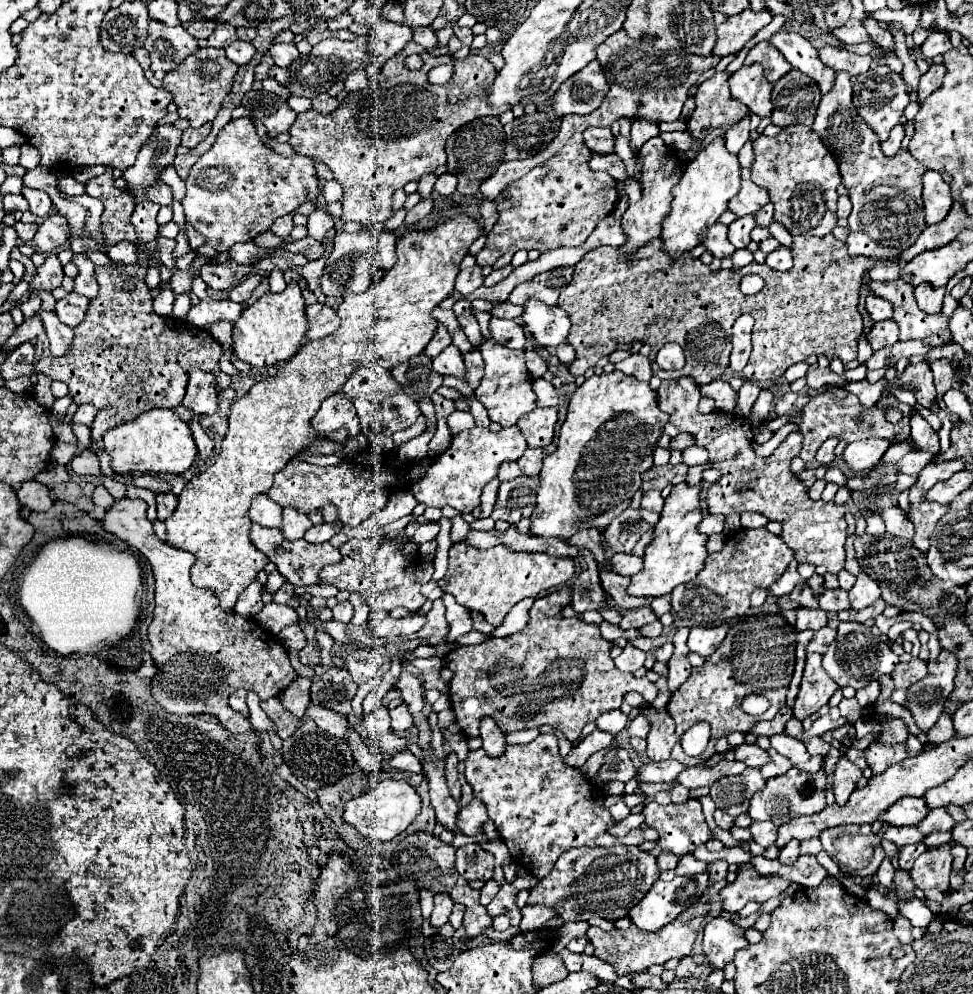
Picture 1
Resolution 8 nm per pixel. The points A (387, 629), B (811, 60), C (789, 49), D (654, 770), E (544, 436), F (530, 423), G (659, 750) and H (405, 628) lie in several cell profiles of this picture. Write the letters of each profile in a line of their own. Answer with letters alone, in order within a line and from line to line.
A H
B C
D
E F
G

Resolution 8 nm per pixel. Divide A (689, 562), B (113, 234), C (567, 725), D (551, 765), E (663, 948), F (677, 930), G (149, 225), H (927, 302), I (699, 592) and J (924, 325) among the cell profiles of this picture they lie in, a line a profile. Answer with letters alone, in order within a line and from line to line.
A
B
C
D
E F
G
H
I
J

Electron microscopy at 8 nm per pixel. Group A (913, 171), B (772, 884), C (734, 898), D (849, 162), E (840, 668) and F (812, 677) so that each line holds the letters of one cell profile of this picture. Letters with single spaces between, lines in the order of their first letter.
A D
B C
E
F

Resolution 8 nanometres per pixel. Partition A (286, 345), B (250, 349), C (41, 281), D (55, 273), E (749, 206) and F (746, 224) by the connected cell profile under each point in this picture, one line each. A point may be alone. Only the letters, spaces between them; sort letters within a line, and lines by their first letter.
A B
C D
E
F

